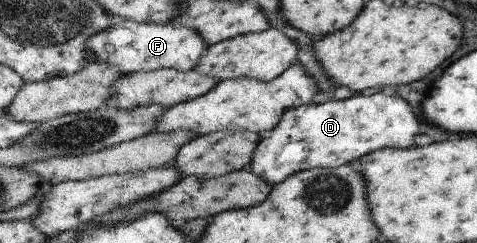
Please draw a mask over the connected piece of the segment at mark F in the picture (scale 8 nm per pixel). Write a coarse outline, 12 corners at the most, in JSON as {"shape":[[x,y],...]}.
{"shape":[[113,18],[89,40],[95,63],[123,75],[191,71],[197,31]]}

